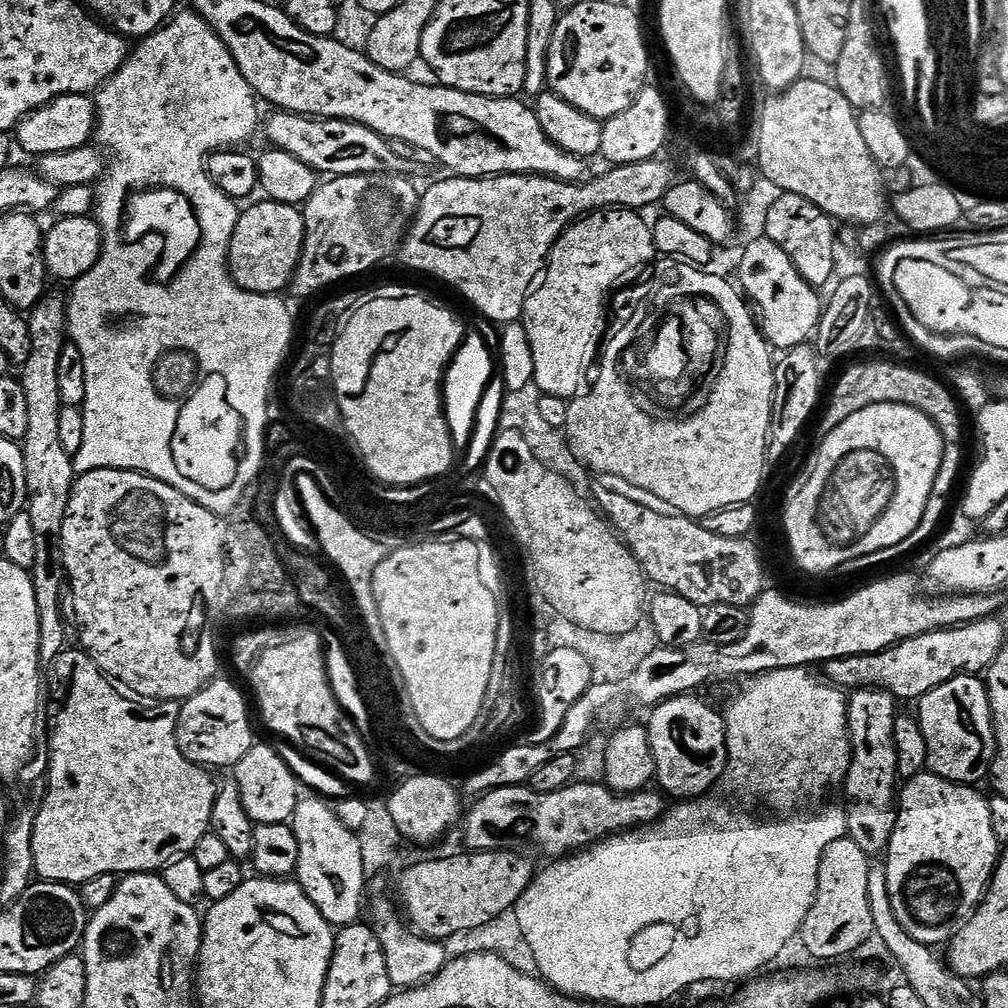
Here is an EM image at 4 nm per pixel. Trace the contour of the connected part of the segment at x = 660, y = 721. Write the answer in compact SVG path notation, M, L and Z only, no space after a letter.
M685 694L673 696L671 700L663 700L651 709L649 720L646 720L650 746L654 750L654 762L656 763L655 783L669 797L677 796L675 799L680 802L687 802L697 798L704 798L708 792L721 779L725 779L728 770L728 739L726 738L725 717L720 716L704 700L699 700L699 695Z

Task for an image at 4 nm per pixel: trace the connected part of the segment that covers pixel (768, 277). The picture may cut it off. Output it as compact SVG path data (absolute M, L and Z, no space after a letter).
M765 238L745 243L743 248L744 253L740 256L741 285L739 284L739 287L743 295L755 305L758 312L758 307L760 307L759 315L762 317L764 339L776 350L779 348L791 350L799 344L809 343L820 326L821 293L810 287L802 278L802 274L798 274L794 262L786 258L786 250L782 250L782 246L774 246L774 242Z

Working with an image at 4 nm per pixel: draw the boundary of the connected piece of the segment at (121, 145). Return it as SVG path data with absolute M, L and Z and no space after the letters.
M183 10L177 11L167 23L157 28L151 36L143 37L137 44L140 45L138 45L137 48L135 45L135 47L131 49L128 61L122 65L115 76L113 76L103 88L99 89L98 95L95 97L96 111L98 113L98 140L99 136L101 140L99 143L103 145L105 149L113 148L113 150L117 152L117 164L111 169L110 175L114 178L119 178L119 176L132 176L132 182L134 182L134 180L148 180L148 176L152 178L152 172L154 172L154 176L160 174L160 172L180 172L180 174L184 172L184 174L188 174L190 168L192 168L192 176L196 176L195 220L200 220L200 216L220 216L220 208L224 208L224 204L230 204L234 200L230 199L228 195L222 194L222 192L214 186L214 182L210 181L206 169L206 157L211 155L214 151L239 147L243 145L240 143L251 138L258 124L258 98L253 88L246 82L246 78L241 70L238 69L238 64L234 62L234 58L230 54L230 50L222 42L222 38L205 20L201 20L200 15L194 10L188 10L188 13L184 13Z

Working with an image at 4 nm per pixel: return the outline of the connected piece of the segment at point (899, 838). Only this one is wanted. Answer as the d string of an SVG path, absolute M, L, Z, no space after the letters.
M927 770L899 789L896 825L886 853L886 882L894 917L910 938L922 944L944 946L952 941L984 901L988 884L996 872L1002 846L998 838L994 838L988 796L976 791L980 790L966 784L955 784Z

